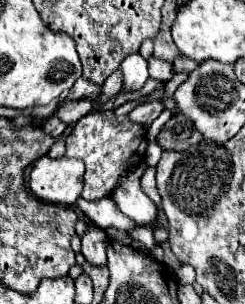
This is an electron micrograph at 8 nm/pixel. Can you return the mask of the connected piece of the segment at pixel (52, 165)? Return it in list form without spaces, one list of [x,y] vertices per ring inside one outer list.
[[[40,157],[28,177],[30,191],[48,203],[72,205],[82,191],[84,163],[78,159]]]

